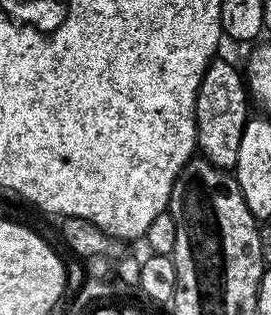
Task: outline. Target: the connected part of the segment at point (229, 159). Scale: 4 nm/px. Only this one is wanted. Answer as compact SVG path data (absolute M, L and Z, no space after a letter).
M215 58L203 74L195 102L197 148L200 155L215 167L233 170L239 158L239 142L243 142L245 123L251 119L251 97L242 69L229 60Z

